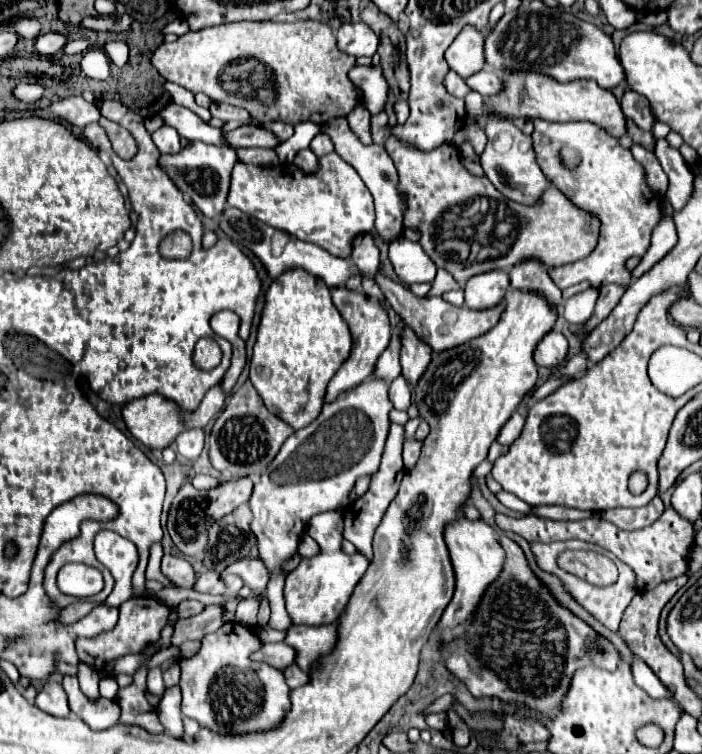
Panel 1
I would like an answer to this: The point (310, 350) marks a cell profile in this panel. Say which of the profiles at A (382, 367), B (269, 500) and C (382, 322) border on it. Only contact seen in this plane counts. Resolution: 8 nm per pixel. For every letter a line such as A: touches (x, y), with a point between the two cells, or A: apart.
A: apart
B: touches (313, 419)
C: touches (351, 336)

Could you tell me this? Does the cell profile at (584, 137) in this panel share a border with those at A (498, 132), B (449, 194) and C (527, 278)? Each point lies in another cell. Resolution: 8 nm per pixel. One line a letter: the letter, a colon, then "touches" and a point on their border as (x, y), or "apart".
A: touches (538, 164)
B: touches (586, 211)
C: touches (553, 280)

